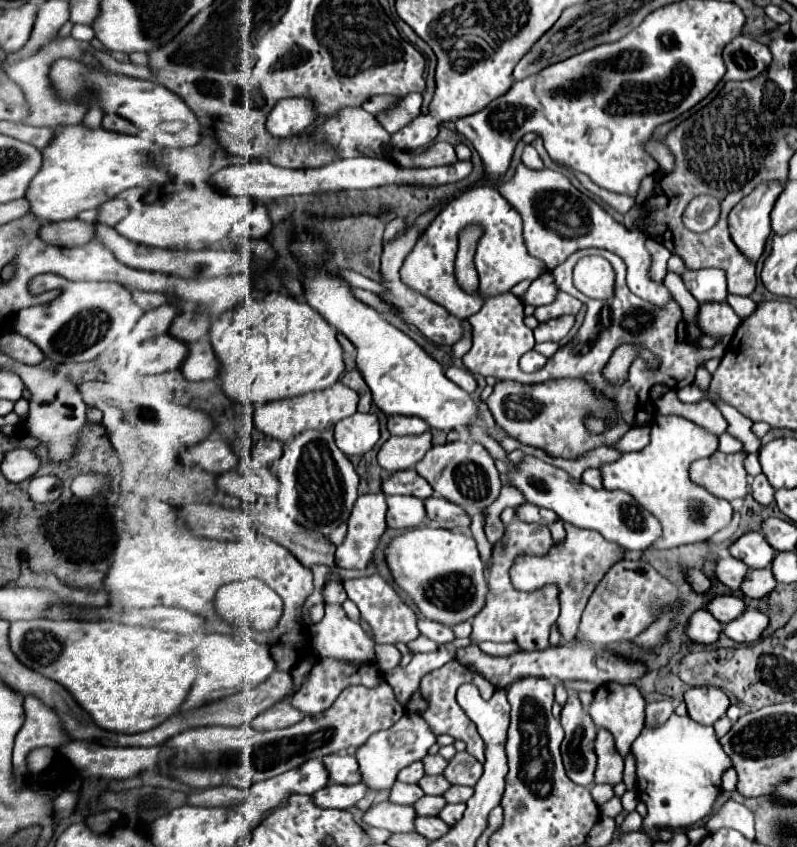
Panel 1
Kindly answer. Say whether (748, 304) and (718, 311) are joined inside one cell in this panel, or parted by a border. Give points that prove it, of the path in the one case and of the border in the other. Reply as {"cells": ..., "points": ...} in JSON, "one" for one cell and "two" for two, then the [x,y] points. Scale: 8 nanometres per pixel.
{"cells":"two","points":[[726,302],[730,304],[730,306],[736,311],[736,314],[738,314],[738,316],[741,319]]}

